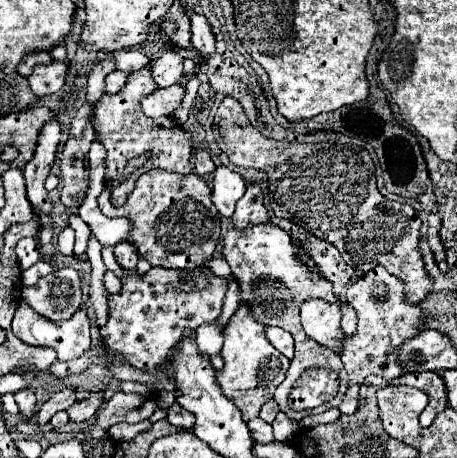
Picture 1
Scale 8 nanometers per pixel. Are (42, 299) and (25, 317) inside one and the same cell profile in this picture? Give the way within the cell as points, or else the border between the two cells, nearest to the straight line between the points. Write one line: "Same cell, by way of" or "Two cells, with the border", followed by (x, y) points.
Two cells, with the border (22, 300), (28, 303), (29, 307), (32, 307), (38, 314), (44, 316), (45, 319), (53, 321), (69, 320), (81, 309)

